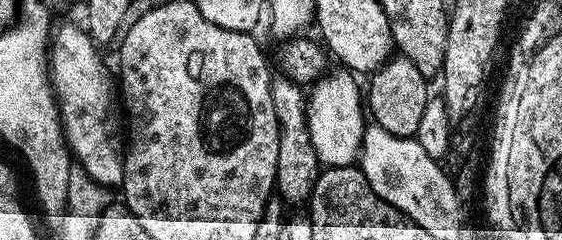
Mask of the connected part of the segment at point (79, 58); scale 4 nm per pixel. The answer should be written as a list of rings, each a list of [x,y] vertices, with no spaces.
[[[63,25],[55,33],[55,38],[50,38],[49,41],[49,80],[51,82],[51,92],[54,93],[56,102],[59,106],[59,120],[63,123],[63,136],[65,138],[65,144],[73,154],[74,160],[84,169],[87,175],[96,182],[99,186],[119,187],[123,184],[123,159],[125,156],[124,146],[119,145],[119,133],[117,131],[117,123],[115,121],[115,110],[117,110],[117,104],[111,99],[111,85],[106,85],[105,80],[111,76],[112,70],[107,67],[106,63],[99,58],[100,50],[97,48],[91,36],[87,33],[86,28],[80,27],[79,29],[75,25]]]

